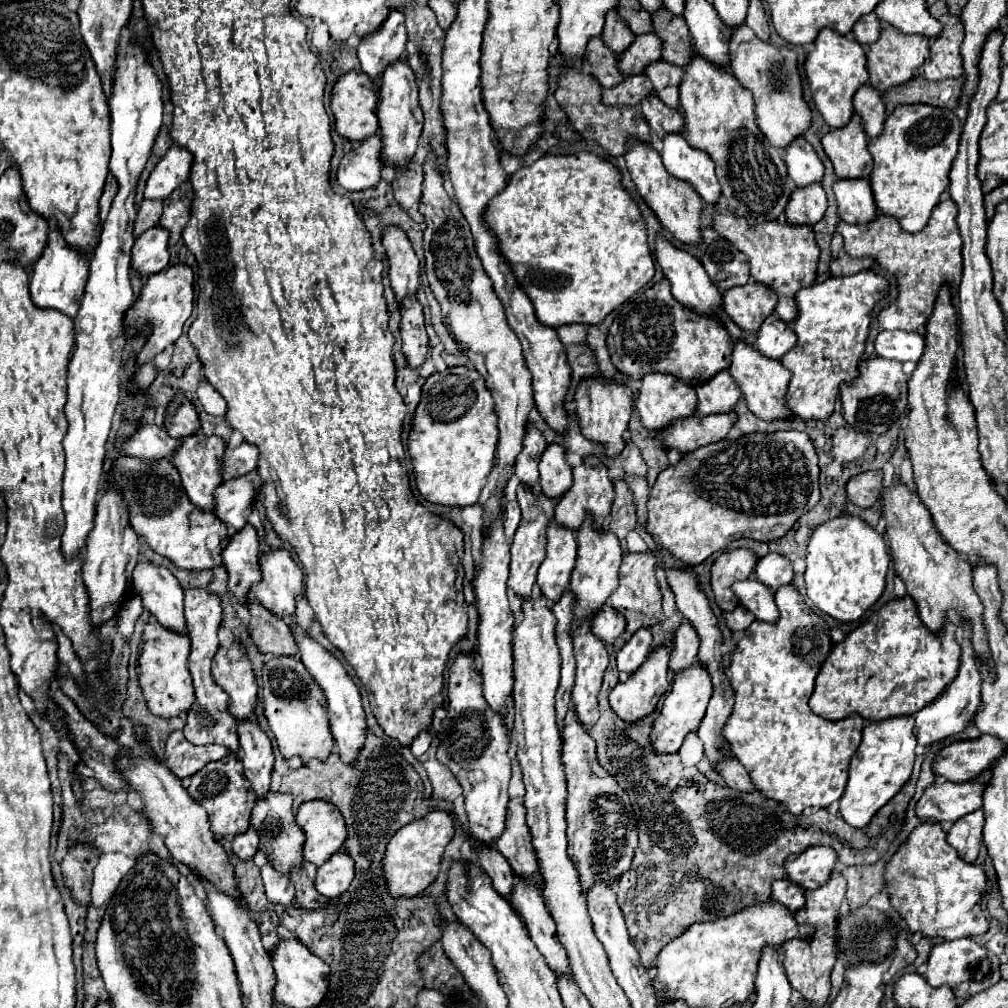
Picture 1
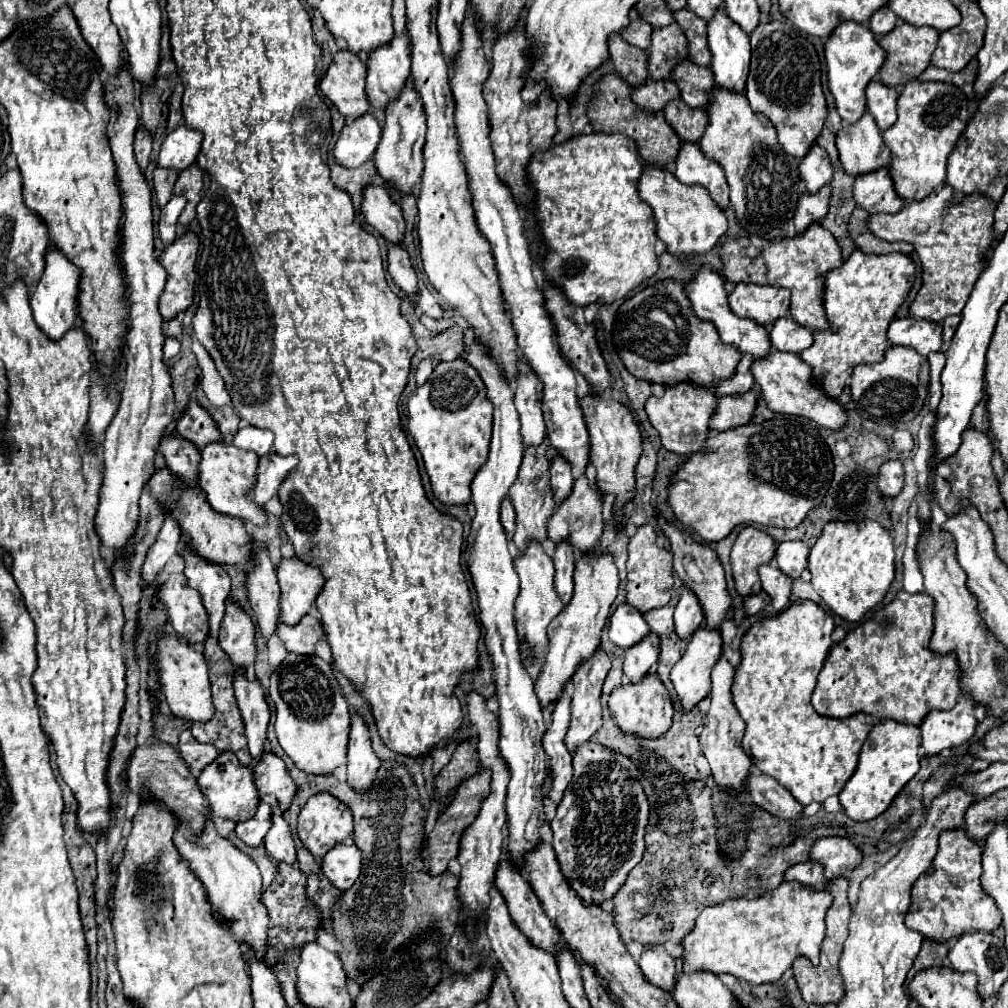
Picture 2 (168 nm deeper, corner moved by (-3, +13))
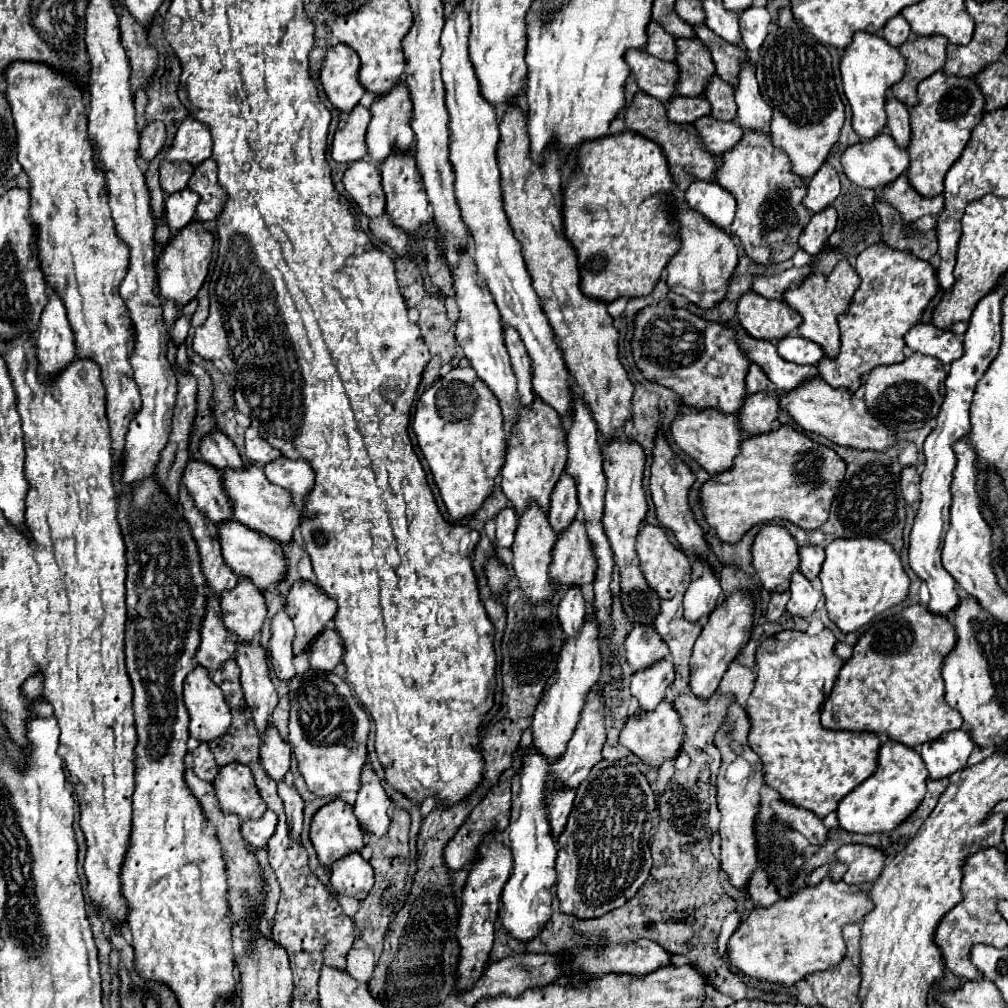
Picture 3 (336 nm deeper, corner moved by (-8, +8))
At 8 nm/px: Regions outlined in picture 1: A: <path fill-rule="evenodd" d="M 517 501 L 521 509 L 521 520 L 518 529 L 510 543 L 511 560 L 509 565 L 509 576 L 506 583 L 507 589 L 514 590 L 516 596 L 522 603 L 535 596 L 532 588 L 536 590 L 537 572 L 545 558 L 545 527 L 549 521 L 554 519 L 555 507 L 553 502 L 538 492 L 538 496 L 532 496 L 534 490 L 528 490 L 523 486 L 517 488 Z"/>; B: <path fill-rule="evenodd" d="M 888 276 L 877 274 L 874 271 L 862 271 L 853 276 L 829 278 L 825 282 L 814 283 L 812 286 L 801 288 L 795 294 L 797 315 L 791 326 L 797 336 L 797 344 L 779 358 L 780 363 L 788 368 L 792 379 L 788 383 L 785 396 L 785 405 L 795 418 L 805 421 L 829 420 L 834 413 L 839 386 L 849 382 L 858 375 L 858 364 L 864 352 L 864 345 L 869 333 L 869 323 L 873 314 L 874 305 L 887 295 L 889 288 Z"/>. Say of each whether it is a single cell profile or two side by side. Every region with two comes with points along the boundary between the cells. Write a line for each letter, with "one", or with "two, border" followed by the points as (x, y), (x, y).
A: one
B: one

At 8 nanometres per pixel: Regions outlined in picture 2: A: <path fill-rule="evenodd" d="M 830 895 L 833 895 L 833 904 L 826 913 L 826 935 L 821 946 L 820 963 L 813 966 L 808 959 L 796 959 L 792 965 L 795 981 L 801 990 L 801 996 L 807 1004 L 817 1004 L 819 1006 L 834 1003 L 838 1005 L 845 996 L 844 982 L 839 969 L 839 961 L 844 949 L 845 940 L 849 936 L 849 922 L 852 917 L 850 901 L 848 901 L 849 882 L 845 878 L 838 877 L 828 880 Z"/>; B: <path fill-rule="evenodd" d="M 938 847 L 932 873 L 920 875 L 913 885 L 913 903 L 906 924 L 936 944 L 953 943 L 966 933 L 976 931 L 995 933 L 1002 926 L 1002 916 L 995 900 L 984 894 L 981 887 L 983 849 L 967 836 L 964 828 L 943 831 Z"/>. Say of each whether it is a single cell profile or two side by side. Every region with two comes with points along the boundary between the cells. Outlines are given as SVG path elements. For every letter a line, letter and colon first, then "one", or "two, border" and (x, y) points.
A: one
B: one

